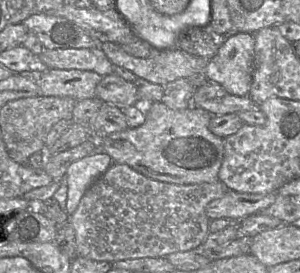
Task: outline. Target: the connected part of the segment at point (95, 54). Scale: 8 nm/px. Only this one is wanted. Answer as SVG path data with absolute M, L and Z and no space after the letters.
M100 46L80 49L44 49L39 57L48 69L93 71L102 77L113 74L113 64Z

